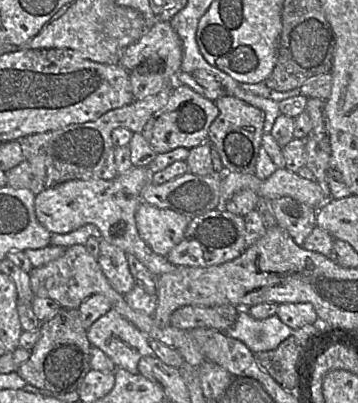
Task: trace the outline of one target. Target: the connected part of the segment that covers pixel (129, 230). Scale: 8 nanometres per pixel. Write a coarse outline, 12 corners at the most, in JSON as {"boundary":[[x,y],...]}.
{"boundary":[[75,179],[36,194],[52,234],[93,224],[152,273],[178,266],[139,235],[140,197],[114,179]]}

